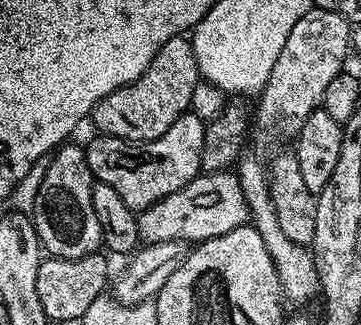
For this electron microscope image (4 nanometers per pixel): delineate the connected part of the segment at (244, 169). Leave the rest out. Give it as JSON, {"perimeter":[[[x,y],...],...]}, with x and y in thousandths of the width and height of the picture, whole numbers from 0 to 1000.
{"perimeter":[[[679,477],[665,486],[651,529],[662,551],[662,575],[673,575],[673,606],[684,612],[695,689],[717,711],[717,723],[729,723],[729,748],[740,748],[740,785],[751,785],[762,809],[762,834],[773,846],[787,923],[798,935],[803,926],[806,935],[823,938],[812,945],[845,945],[834,938],[850,935],[867,911],[875,917],[884,902],[878,825],[867,806],[864,775],[848,757],[806,748],[806,735],[795,735],[795,723],[784,723],[784,708],[773,698],[773,674],[762,662],[762,625],[751,612],[745,585],[737,498],[709,495],[706,486]]]}

